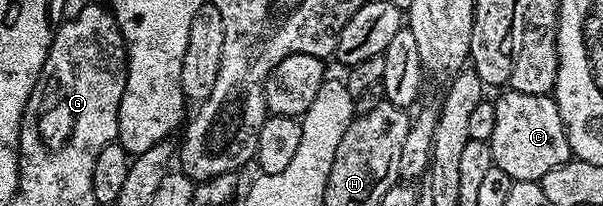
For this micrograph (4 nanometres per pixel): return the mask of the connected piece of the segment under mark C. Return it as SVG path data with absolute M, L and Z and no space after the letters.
M509 88L495 102L495 132L489 137L493 165L503 168L514 182L540 183L543 176L564 166L571 158L569 133L552 97L524 94Z

